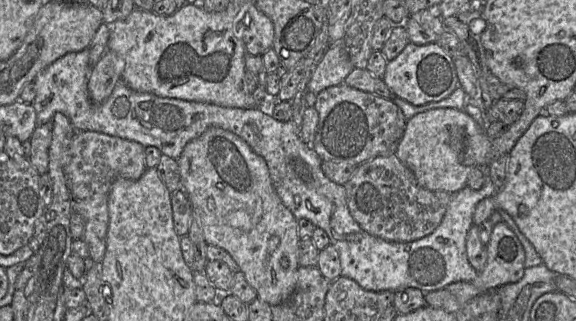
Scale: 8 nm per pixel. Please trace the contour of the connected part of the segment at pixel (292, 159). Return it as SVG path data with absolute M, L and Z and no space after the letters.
M89 48L78 52L67 53L41 71L33 80L36 87L36 97L31 103L36 111L37 124L51 122L57 112L66 115L77 131L96 131L111 136L120 137L140 143L143 147L154 146L165 156L178 159L188 142L200 136L210 127L219 127L238 135L251 149L264 158L274 185L283 205L291 211L295 219L309 220L315 228L323 229L332 245L339 254L341 276L355 281L367 291L397 292L406 288L416 288L424 293L443 289L456 282L471 282L478 273L469 264L466 255L466 236L472 225L472 217L476 205L484 198L495 195L496 188L484 169L484 185L480 190L467 186L454 194L442 221L428 236L417 241L394 243L369 235L352 218L346 200L346 190L342 185L330 181L322 172L322 160L297 134L293 120L278 121L271 116L271 109L255 107L252 109L222 107L210 103L201 103L174 98L164 98L152 93L132 90L120 79L111 95L102 103L94 103L89 95L88 82L91 72L89 65Z

